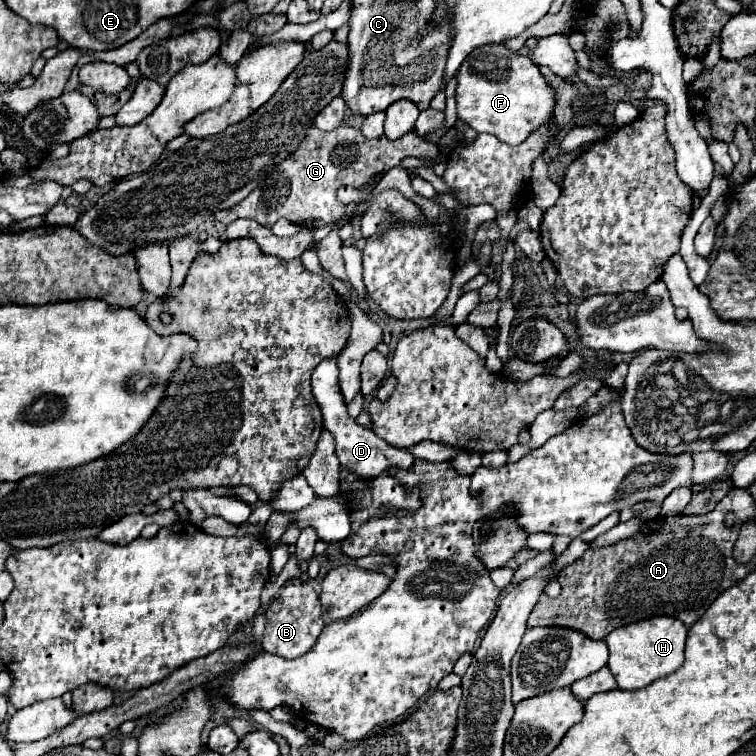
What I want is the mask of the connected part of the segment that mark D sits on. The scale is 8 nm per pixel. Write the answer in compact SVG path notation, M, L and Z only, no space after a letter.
M330 356L316 366L316 370L312 374L312 394L322 410L326 430L330 430L336 438L338 460L348 472L360 474L364 478L374 478L374 476L380 476L388 466L406 468L414 462L414 456L408 450L400 450L400 448L390 446L388 442L382 442L382 438L378 438L370 428L360 426L356 420L352 420L348 416L346 404L342 402L342 394L338 390L338 360L336 360L336 356Z

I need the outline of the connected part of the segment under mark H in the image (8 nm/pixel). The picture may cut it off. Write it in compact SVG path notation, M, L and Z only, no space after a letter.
M652 616L612 630L604 640L610 650L608 668L614 674L618 688L646 688L654 680L676 672L684 664L684 642L688 628L674 616Z

